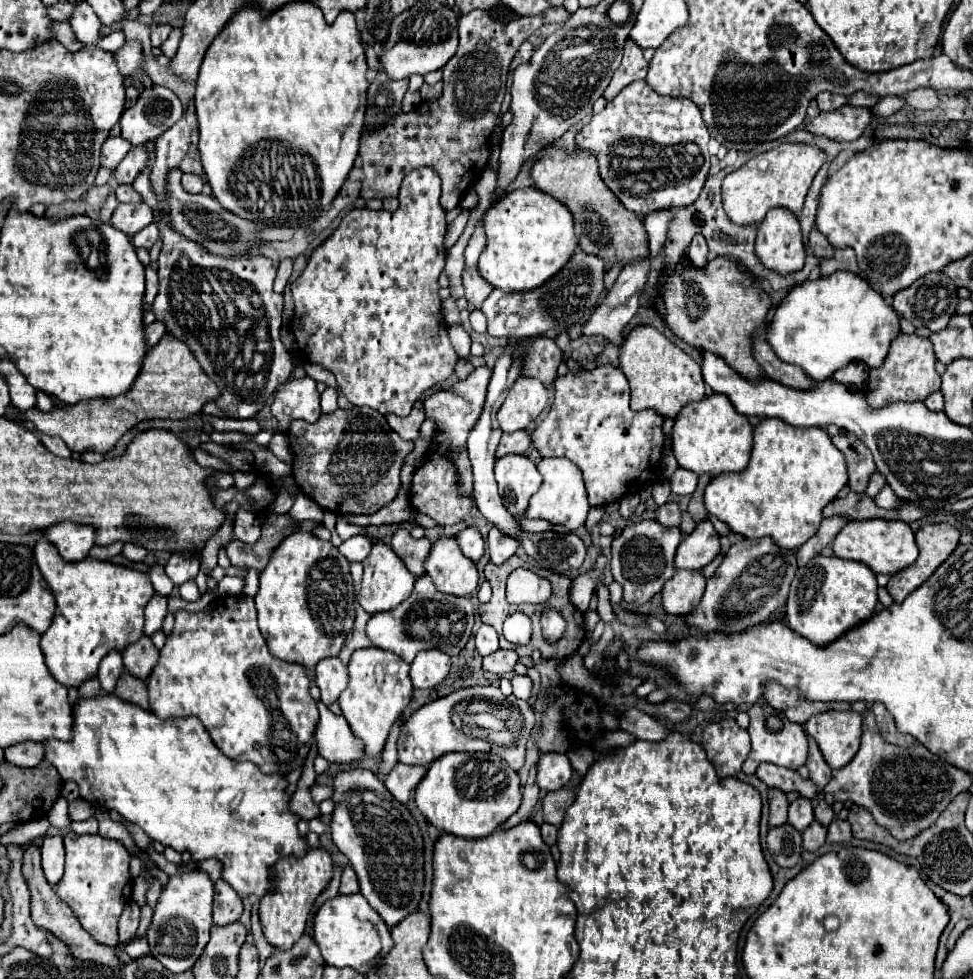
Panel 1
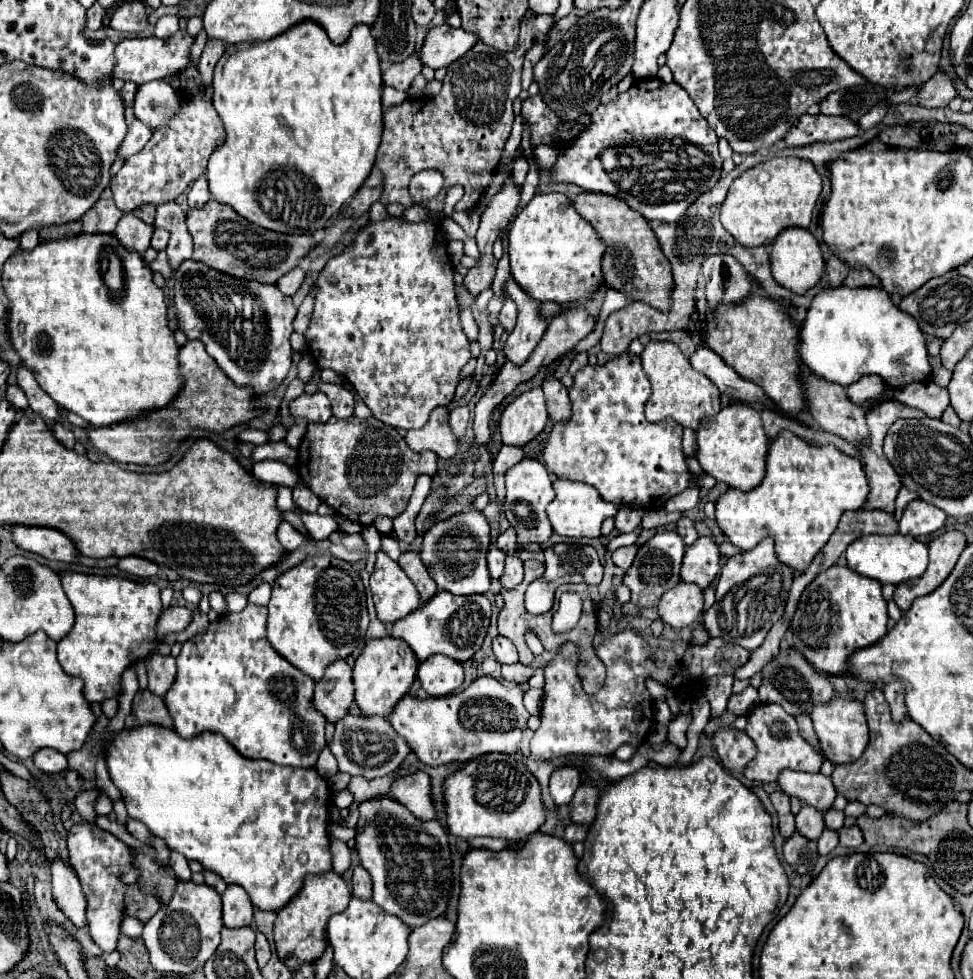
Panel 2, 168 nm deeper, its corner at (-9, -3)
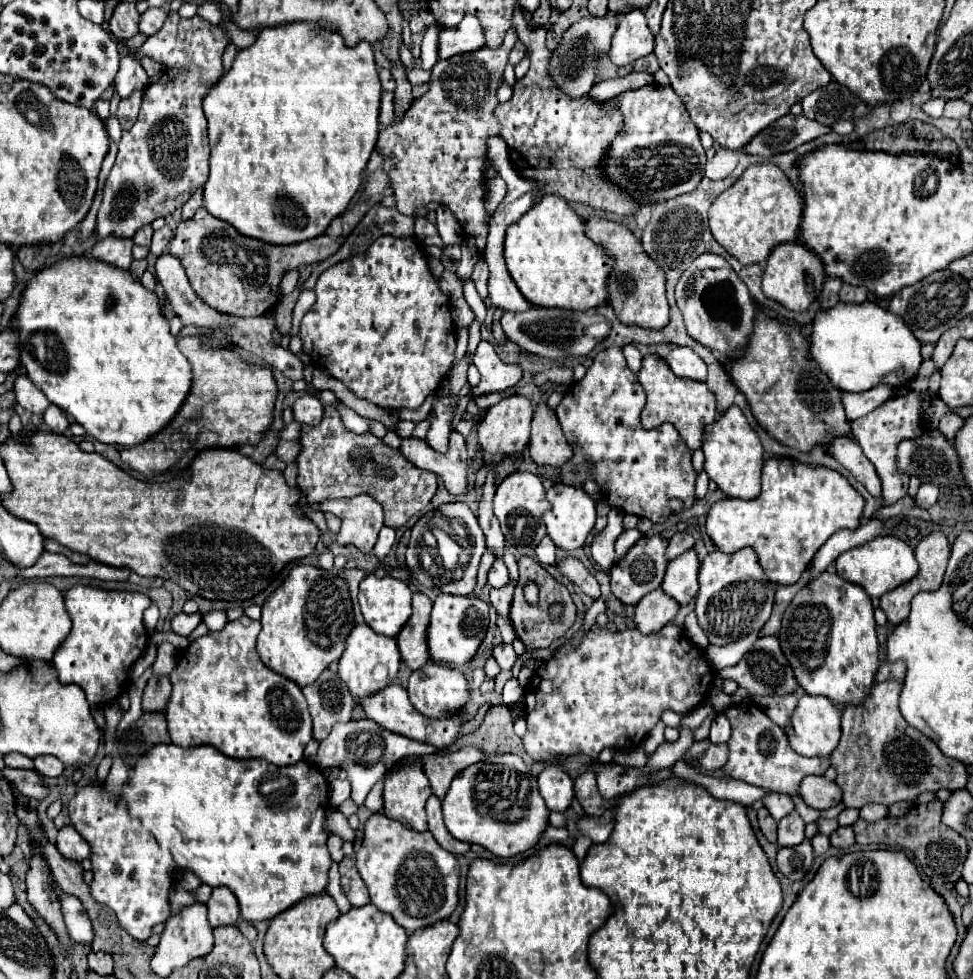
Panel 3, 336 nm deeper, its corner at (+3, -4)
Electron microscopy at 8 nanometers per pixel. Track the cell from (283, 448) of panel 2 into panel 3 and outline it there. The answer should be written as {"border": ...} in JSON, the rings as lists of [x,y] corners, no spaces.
{"border":[[[281,441],[281,443],[277,445],[277,449],[275,449],[275,455],[277,455],[277,459],[281,459],[285,465],[289,465],[289,463],[293,463],[293,461],[297,459],[299,451],[301,451],[299,441]]]}

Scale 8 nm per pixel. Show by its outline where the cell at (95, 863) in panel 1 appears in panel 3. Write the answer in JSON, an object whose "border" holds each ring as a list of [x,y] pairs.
{"border":[[[65,825],[63,829],[59,829],[55,845],[57,845],[59,853],[63,857],[67,857],[67,861],[83,861],[91,853],[87,841],[83,841],[83,837],[79,837],[75,827],[71,827],[71,825]]]}

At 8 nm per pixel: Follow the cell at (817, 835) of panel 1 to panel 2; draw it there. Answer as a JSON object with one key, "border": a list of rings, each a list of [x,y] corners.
{"border":[[[823,830],[817,844],[819,844],[819,854],[829,854],[839,844],[839,836],[835,830]]]}

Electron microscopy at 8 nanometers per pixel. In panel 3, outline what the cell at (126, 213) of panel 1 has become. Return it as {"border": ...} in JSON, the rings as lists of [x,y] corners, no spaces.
{"border":[[[105,237],[103,241],[97,241],[93,245],[91,257],[101,259],[101,261],[121,267],[121,269],[129,269],[131,261],[133,261],[131,249],[133,249],[133,239],[129,239],[129,237]]]}

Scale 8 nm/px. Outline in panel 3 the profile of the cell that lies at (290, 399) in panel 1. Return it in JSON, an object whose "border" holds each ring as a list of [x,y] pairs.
{"border":[[[303,395],[293,403],[293,417],[305,425],[319,425],[323,417],[323,403],[315,395]]]}

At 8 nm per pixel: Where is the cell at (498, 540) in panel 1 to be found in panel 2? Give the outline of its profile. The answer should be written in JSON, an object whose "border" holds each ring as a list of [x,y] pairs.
{"border":[[[517,550],[513,556],[507,556],[507,568],[505,568],[505,574],[503,578],[499,580],[503,590],[511,590],[515,588],[521,580],[523,580],[523,562],[519,558],[521,550]]]}

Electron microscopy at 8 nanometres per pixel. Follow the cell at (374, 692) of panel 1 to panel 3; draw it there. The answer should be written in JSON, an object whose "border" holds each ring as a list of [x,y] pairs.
{"border":[[[357,625],[349,637],[345,651],[339,659],[339,677],[347,683],[349,693],[353,695],[355,701],[361,701],[365,697],[371,697],[385,689],[385,685],[391,685],[393,679],[397,677],[401,665],[401,655],[397,651],[397,641],[387,635],[379,635],[371,631],[367,625]]]}

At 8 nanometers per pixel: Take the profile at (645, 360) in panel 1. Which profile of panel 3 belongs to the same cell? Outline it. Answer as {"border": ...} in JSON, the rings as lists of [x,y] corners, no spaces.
{"border":[[[657,355],[643,357],[637,377],[647,393],[647,403],[641,413],[641,425],[647,429],[655,429],[663,423],[673,423],[689,449],[701,449],[703,427],[719,417],[715,409],[715,395],[707,389],[707,385],[701,381],[675,377],[671,369],[667,369],[667,363]]]}

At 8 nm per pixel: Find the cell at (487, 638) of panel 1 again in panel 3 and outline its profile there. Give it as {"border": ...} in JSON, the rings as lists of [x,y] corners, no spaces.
{"border":[[[507,643],[495,645],[495,647],[493,647],[493,657],[495,657],[495,661],[497,661],[497,665],[499,665],[501,669],[511,669],[513,663],[517,661],[517,655],[515,655],[513,647],[507,645]]]}

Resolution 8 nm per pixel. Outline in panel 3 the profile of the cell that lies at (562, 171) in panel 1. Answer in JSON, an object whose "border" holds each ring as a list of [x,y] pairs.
{"border":[[[589,217],[585,221],[585,233],[589,239],[603,247],[607,255],[613,257],[613,271],[607,281],[609,305],[615,309],[619,321],[627,325],[639,325],[645,329],[663,329],[669,323],[669,305],[665,299],[665,275],[651,261],[651,257],[641,247],[641,241],[633,237],[633,233],[617,221]]]}

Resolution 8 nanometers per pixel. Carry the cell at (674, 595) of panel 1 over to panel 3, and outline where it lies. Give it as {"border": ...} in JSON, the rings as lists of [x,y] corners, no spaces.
{"border":[[[655,589],[655,593],[649,593],[639,601],[635,607],[635,627],[641,633],[653,633],[663,629],[667,623],[671,623],[679,613],[679,603],[673,597],[667,597],[661,589]]]}

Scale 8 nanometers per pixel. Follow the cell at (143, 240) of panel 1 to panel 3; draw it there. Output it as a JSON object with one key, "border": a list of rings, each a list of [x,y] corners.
{"border":[[[165,225],[163,229],[159,229],[159,231],[155,231],[155,233],[153,233],[153,239],[151,239],[149,251],[151,251],[155,257],[159,257],[159,255],[165,251],[171,235],[173,235],[173,233],[171,233],[171,229],[169,229],[167,225]]]}

